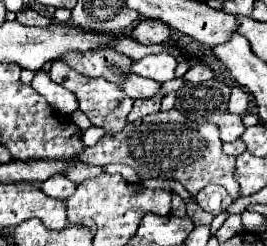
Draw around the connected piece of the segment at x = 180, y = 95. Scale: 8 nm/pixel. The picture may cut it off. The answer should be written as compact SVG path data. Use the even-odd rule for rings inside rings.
M219 80L205 84L187 82L177 90L175 108L195 124L217 124L221 130L221 140L235 142L243 134L245 126L241 122L241 116L227 112L227 100L229 86Z

